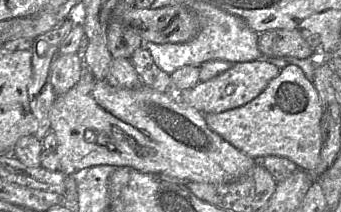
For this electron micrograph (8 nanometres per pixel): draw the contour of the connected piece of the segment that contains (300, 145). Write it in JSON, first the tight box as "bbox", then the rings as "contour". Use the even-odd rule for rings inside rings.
{"bbox":[204,64,323,174],"contour":[[[288,64],[272,79],[265,90],[247,104],[221,113],[204,114],[208,127],[239,151],[254,159],[280,156],[293,161],[298,168],[311,174],[316,170],[323,143],[321,130],[322,106],[314,84],[296,65]]]}

